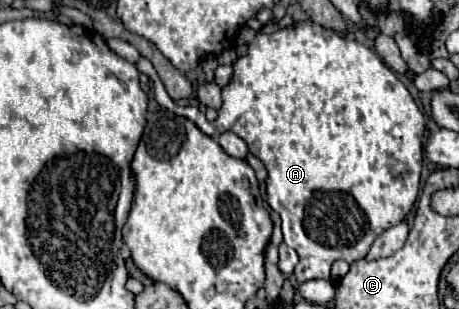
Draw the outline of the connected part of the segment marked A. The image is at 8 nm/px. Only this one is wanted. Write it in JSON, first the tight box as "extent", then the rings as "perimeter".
{"extent":[135,21,426,281],"perimeter":[[[312,21],[302,23],[296,29],[280,29],[276,33],[270,35],[256,35],[254,41],[248,45],[248,53],[244,57],[240,57],[234,63],[234,73],[230,83],[222,89],[222,107],[218,111],[216,121],[208,121],[205,114],[202,113],[198,107],[193,106],[179,106],[167,94],[167,91],[154,69],[152,63],[144,58],[135,63],[137,69],[149,76],[152,83],[152,89],[155,100],[167,110],[173,112],[175,115],[186,117],[193,123],[198,125],[198,129],[202,133],[206,133],[208,137],[216,139],[220,133],[224,131],[232,131],[236,133],[240,139],[246,141],[248,149],[252,155],[256,155],[266,171],[268,171],[268,179],[266,179],[266,195],[268,195],[268,205],[272,207],[272,211],[276,211],[282,219],[282,233],[284,233],[284,243],[288,247],[292,247],[300,261],[294,269],[294,279],[296,281],[310,281],[310,279],[330,279],[330,269],[334,265],[334,261],[344,259],[348,263],[356,261],[356,257],[366,257],[372,241],[388,227],[400,223],[408,211],[412,209],[416,197],[418,197],[418,189],[420,189],[420,171],[422,171],[422,139],[424,139],[424,131],[426,131],[426,119],[420,113],[418,105],[414,103],[410,91],[406,89],[406,85],[396,77],[396,73],[386,67],[382,63],[382,59],[368,47],[364,47],[362,43],[356,43],[354,39],[342,37],[336,31],[324,29],[320,25],[314,25]]]}

